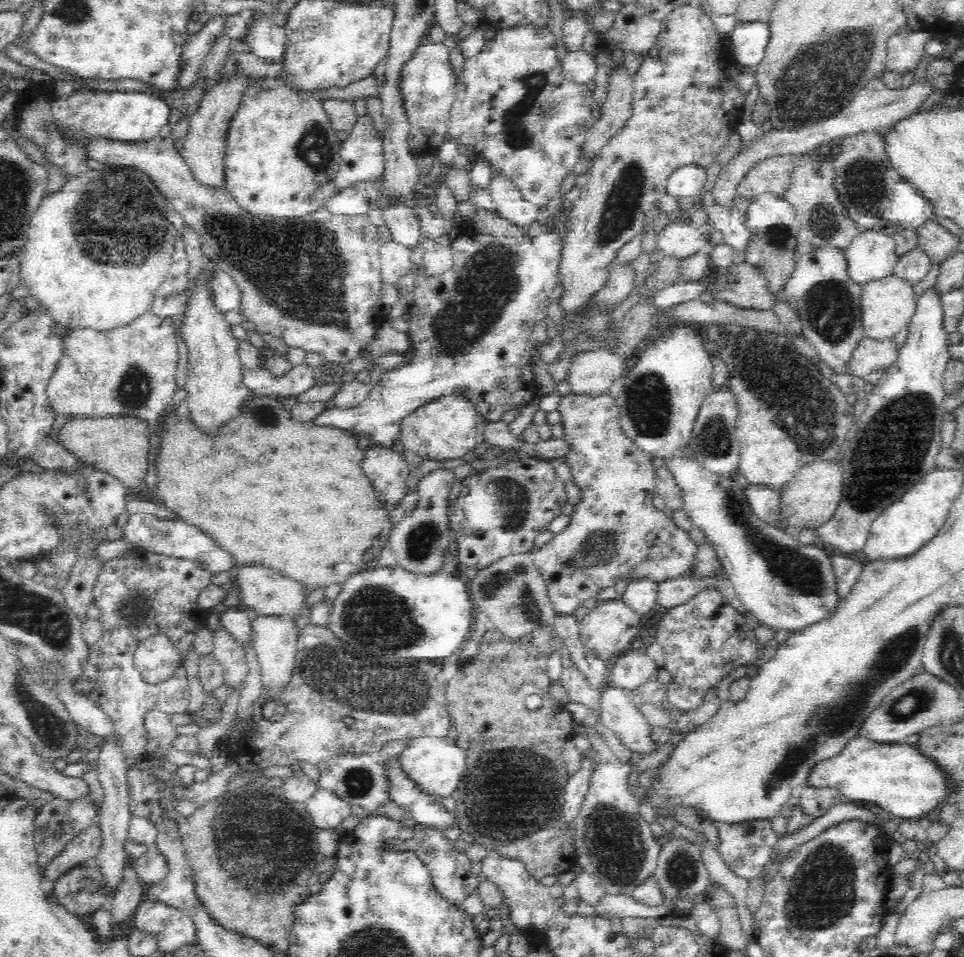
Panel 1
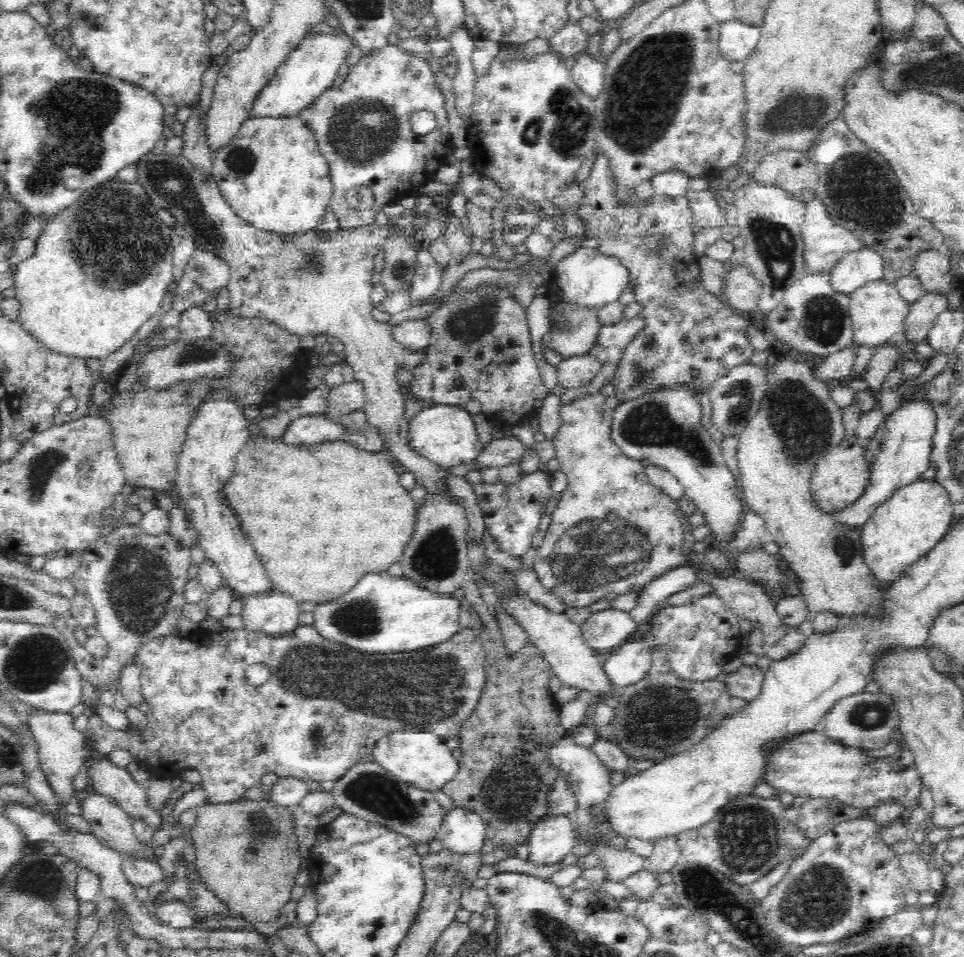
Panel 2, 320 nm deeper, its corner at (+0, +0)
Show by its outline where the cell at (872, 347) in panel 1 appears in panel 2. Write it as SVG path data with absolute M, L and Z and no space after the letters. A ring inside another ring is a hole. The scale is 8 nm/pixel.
M853 340L846 348L825 357L818 368L814 369L814 375L824 382L850 376L854 370L856 352L858 344Z

